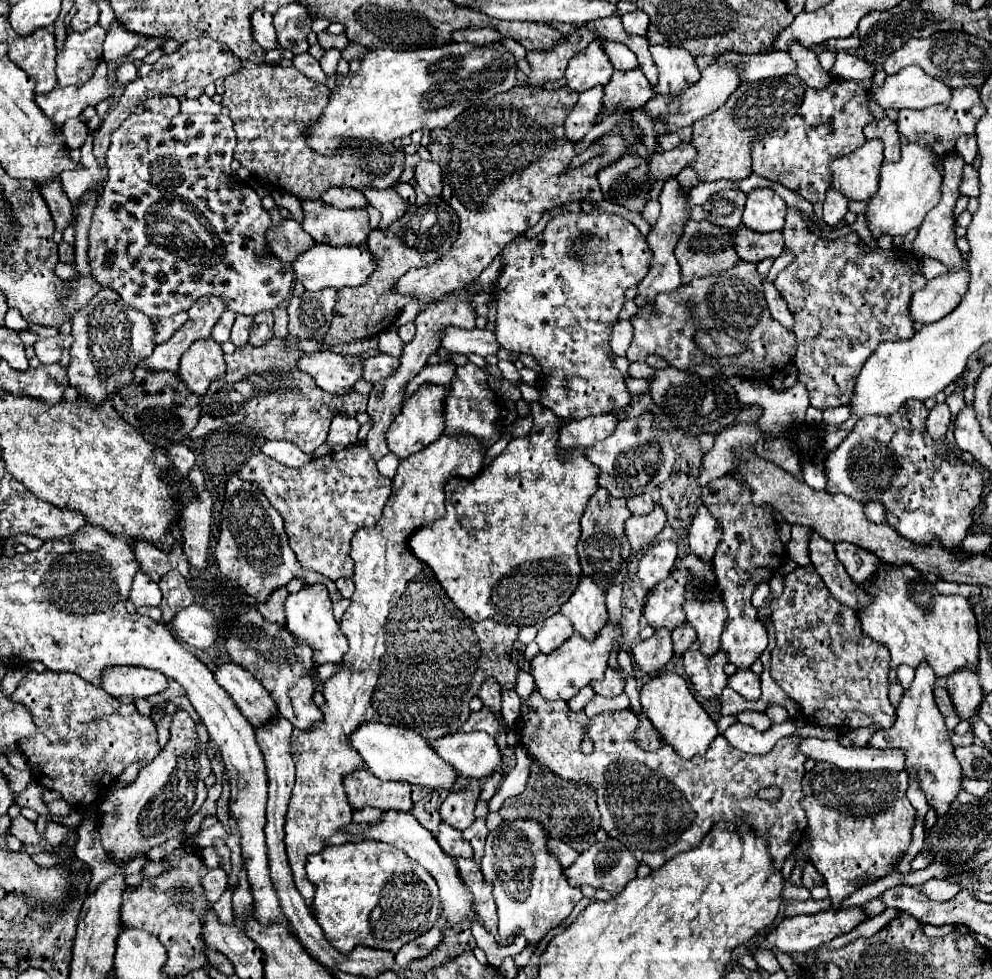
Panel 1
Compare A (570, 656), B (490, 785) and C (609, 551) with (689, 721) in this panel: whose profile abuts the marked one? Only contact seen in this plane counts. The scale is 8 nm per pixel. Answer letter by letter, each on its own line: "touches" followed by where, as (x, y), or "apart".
A: apart
B: apart
C: apart

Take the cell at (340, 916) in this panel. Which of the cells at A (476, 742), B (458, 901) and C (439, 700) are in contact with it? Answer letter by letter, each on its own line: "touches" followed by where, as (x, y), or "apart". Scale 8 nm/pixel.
A: apart
B: touches (414, 860)
C: touches (310, 880)

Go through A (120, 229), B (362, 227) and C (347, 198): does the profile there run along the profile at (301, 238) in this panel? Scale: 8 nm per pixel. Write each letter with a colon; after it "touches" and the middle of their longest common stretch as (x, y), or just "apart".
A: touches (272, 251)
B: touches (306, 232)
C: apart

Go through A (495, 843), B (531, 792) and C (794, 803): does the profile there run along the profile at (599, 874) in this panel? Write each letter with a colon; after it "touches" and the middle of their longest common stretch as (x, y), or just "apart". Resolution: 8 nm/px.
A: touches (568, 880)
B: touches (587, 848)
C: touches (631, 851)

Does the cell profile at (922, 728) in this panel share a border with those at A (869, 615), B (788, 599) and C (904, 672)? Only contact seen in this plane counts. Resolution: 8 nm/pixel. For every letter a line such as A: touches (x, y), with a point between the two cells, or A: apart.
A: touches (930, 666)
B: touches (892, 723)
C: touches (912, 680)

